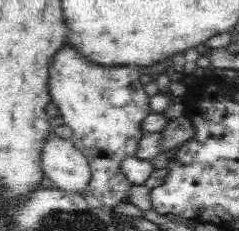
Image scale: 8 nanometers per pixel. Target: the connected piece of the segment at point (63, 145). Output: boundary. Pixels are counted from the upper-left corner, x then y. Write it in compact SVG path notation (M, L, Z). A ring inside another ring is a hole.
M52 132L48 142L43 145L41 165L45 176L52 182L52 187L69 194L80 194L87 192L89 182L92 179L91 166L88 159L75 148L71 140L60 138Z

